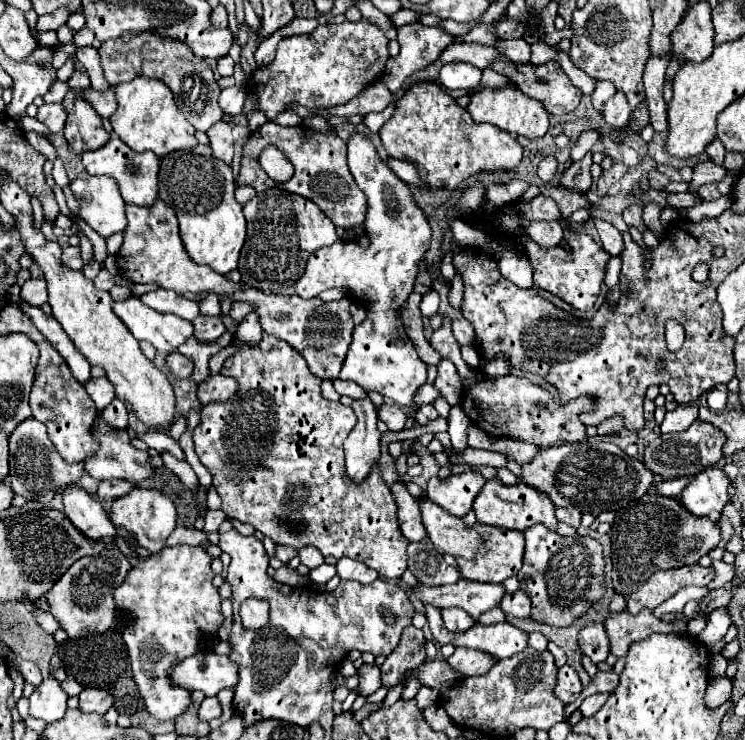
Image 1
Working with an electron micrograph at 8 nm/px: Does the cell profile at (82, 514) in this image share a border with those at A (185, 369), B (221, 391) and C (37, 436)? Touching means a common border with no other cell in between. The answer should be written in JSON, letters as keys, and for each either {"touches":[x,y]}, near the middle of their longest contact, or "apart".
{"A":"apart","B":"apart","C":{"touches":[67,486]}}

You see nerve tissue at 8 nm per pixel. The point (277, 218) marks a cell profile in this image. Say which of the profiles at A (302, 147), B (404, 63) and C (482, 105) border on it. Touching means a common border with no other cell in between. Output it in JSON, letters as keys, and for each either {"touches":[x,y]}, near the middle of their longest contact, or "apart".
{"A":{"touches":[302,197]},"B":"apart","C":"apart"}

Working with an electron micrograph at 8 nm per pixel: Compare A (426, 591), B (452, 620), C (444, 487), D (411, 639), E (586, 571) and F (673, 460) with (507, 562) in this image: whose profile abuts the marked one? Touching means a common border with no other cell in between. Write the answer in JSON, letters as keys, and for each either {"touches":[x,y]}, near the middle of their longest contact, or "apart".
{"A":{"touches":[480,581]},"B":"apart","C":{"touches":[442,507]},"D":"apart","E":{"touches":[523,554]},"F":"apart"}

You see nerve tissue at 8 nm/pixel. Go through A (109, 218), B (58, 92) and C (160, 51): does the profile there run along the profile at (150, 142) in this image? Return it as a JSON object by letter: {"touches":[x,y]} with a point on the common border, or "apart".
{"A":"apart","B":"apart","C":{"touches":[169,88]}}

